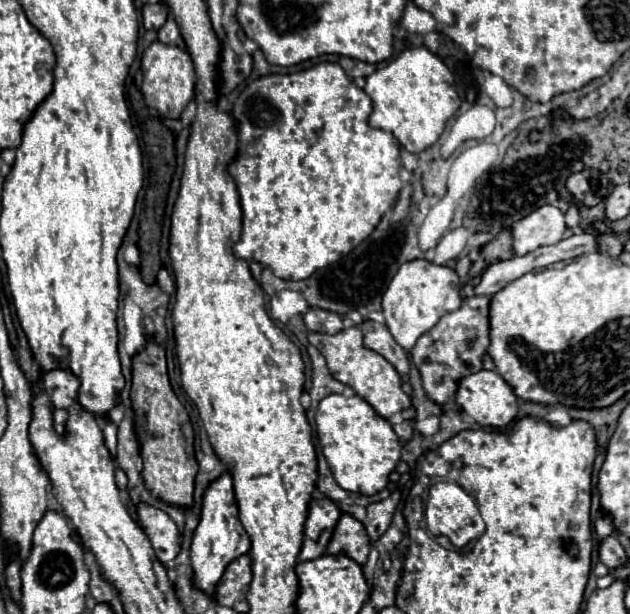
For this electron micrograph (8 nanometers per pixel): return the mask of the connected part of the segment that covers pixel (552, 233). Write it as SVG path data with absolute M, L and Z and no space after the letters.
M540 206L532 210L528 216L520 218L512 226L514 234L514 252L516 254L528 254L530 250L536 250L540 246L558 244L564 238L566 222L564 212L556 206Z

